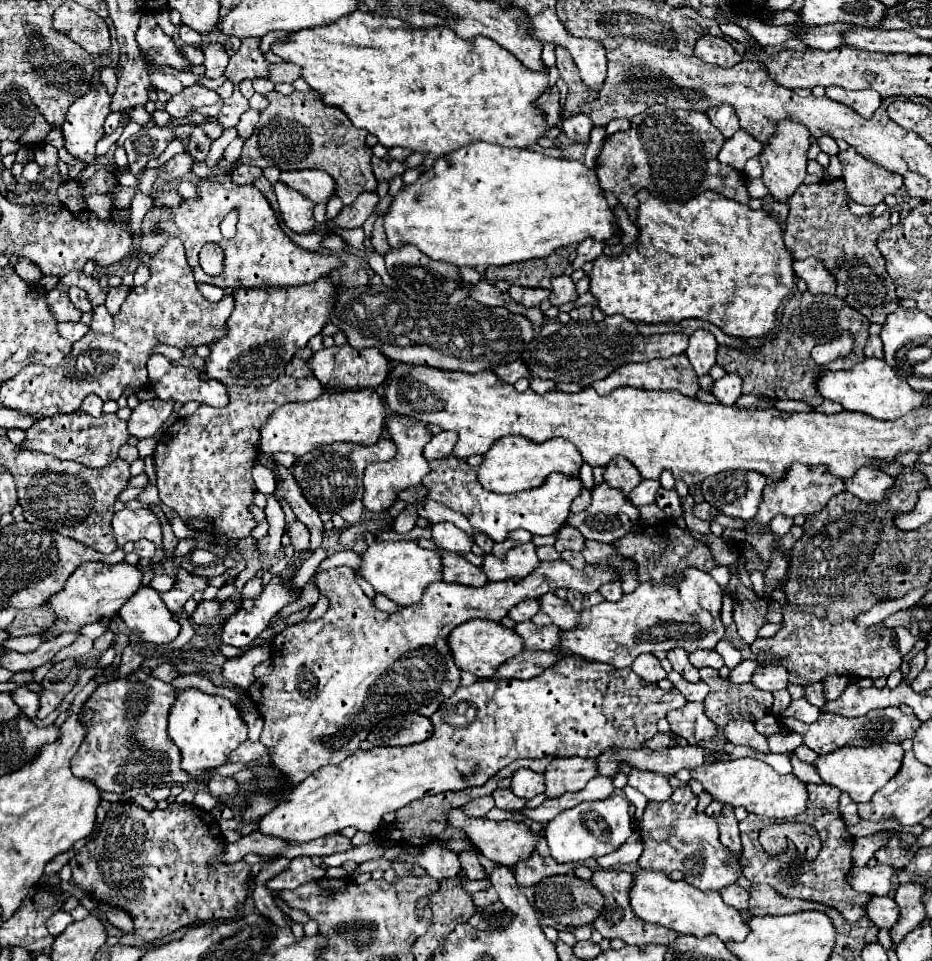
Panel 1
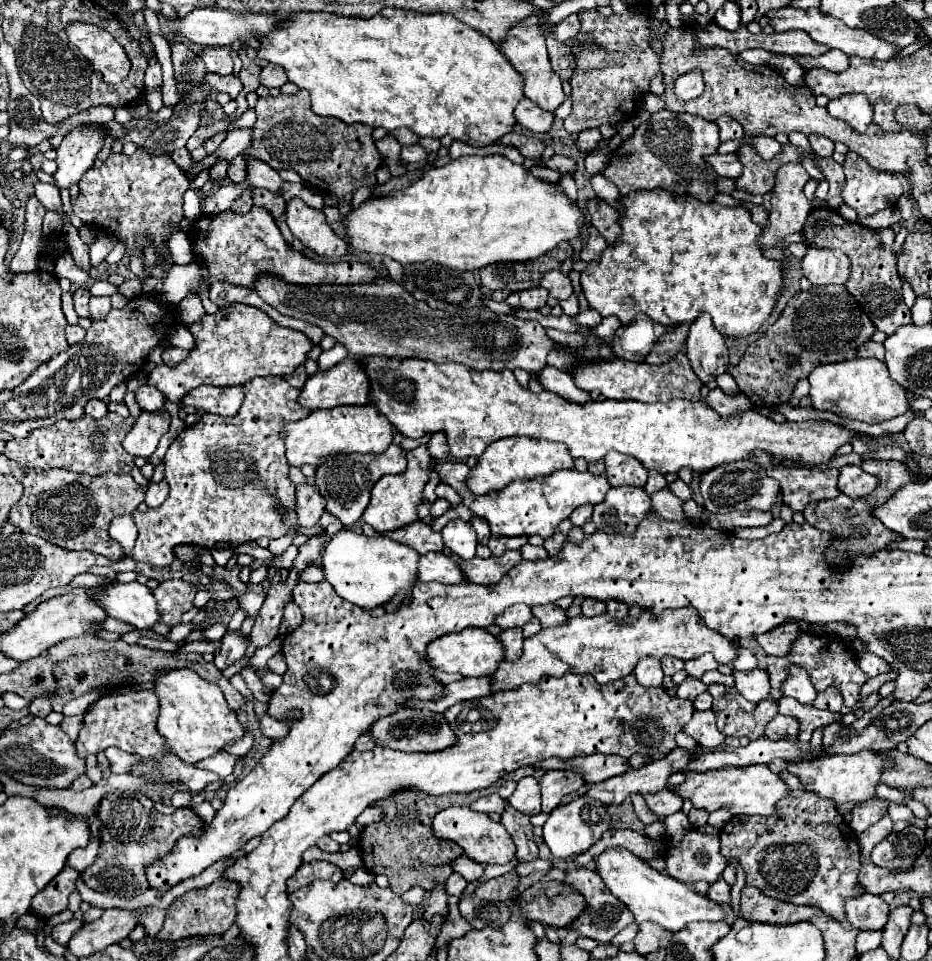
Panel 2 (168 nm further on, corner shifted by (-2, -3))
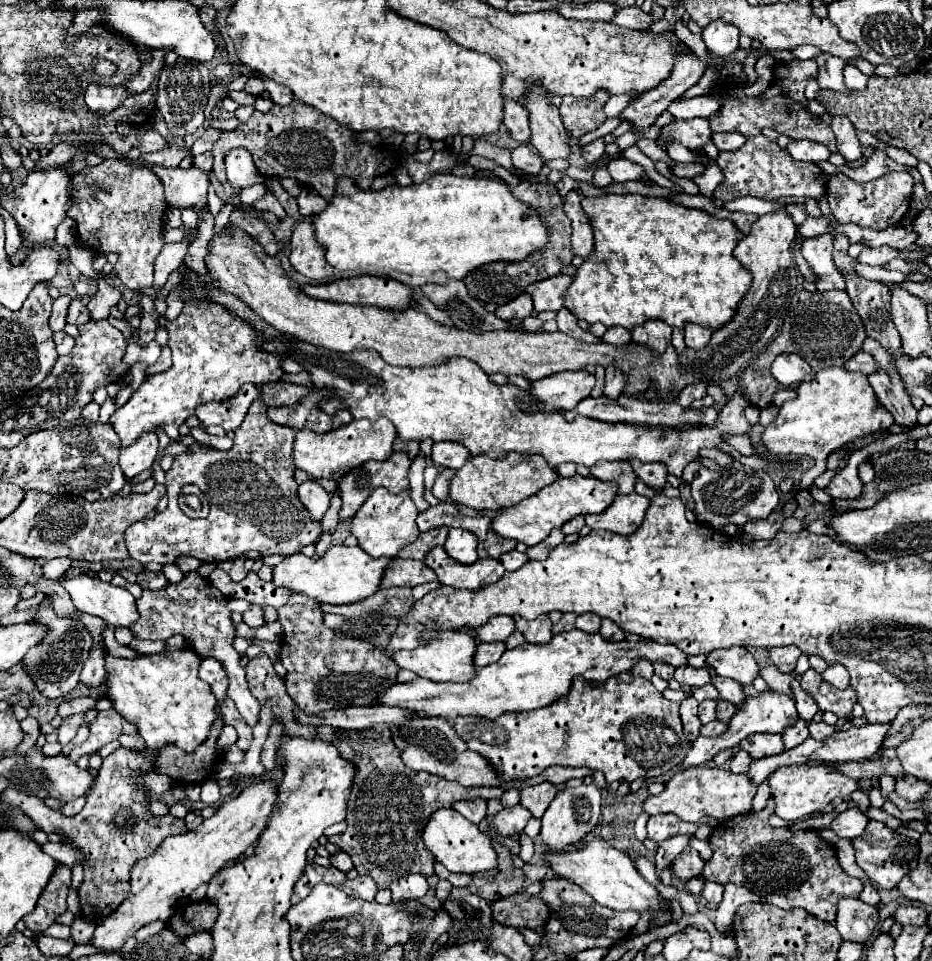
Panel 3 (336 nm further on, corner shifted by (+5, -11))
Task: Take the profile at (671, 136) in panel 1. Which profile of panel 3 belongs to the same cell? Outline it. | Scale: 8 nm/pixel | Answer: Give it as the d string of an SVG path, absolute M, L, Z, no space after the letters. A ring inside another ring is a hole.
M689 119L689 121L671 121L669 125L661 127L657 145L667 147L669 143L681 143L687 149L703 149L709 141L711 141L711 129L709 129L709 121L707 119Z

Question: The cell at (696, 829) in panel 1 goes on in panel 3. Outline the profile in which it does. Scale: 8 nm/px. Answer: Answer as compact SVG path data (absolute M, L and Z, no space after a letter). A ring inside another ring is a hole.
M685 847L673 861L673 873L679 879L689 881L689 879L699 877L703 873L703 865L705 865L705 861L701 859L701 855L695 849Z

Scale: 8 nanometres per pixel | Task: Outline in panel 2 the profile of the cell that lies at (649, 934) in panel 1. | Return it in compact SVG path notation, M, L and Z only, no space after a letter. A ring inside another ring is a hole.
M570 867L570 869L566 869L564 883L568 883L572 889L580 891L580 895L584 895L584 899L586 899L586 909L582 911L582 915L578 919L574 919L570 923L570 927L580 937L590 937L598 943L610 943L616 933L620 933L626 925L630 925L634 921L628 907L624 907L624 903L620 903L612 893L608 893L606 885L600 881L596 871L590 871L590 869L584 869L584 867Z

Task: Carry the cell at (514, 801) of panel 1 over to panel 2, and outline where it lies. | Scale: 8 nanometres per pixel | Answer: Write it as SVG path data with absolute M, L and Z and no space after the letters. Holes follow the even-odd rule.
M492 793L492 795L476 799L470 807L476 811L482 811L482 813L500 813L504 809L504 805L506 805L506 801L498 793Z

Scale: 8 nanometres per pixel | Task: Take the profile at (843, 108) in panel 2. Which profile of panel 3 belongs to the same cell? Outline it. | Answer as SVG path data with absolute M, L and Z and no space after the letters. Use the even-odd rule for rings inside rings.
M833 117L831 129L837 137L839 153L845 157L845 161L855 161L861 157L861 143L857 139L857 131L853 123L847 117Z

